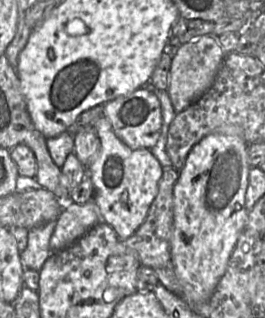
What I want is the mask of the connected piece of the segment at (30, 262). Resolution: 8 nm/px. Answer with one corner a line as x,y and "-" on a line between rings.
50,221
42,225
28,229
28,242
21,252
21,261
25,269
39,271
47,258
51,255
50,239
56,221

